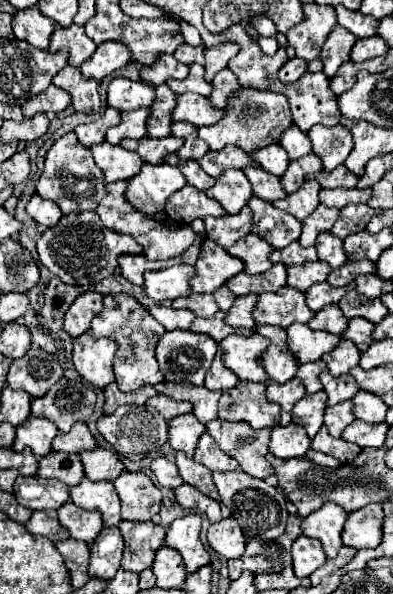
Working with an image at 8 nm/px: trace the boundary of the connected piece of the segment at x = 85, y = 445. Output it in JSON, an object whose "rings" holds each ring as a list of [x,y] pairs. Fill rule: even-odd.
{"rings":[[[76,422],[72,426],[70,432],[66,434],[58,434],[54,438],[54,444],[52,444],[54,450],[60,450],[60,452],[82,452],[82,450],[94,450],[96,448],[96,440],[92,436],[92,432],[88,430],[86,422]]]}

